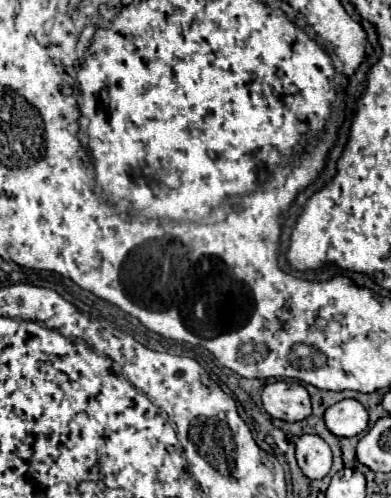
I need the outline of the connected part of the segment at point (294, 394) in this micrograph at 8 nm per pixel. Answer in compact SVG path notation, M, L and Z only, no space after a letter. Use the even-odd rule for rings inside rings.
M274 381L262 391L262 403L270 417L282 421L302 421L312 413L310 395L298 381Z

